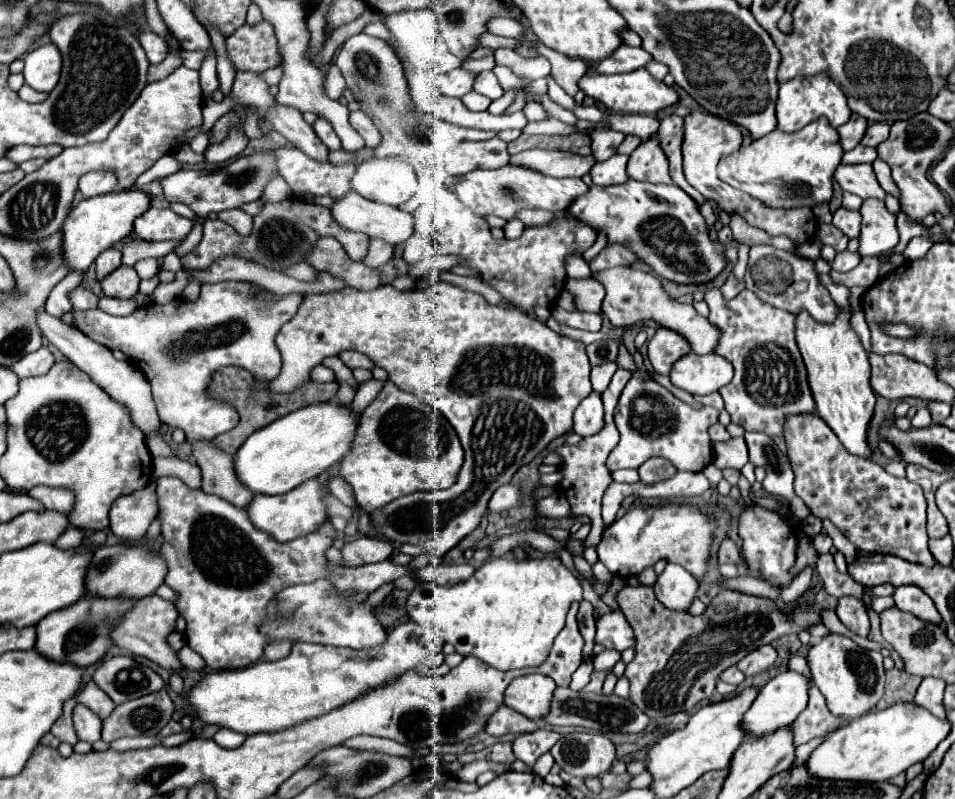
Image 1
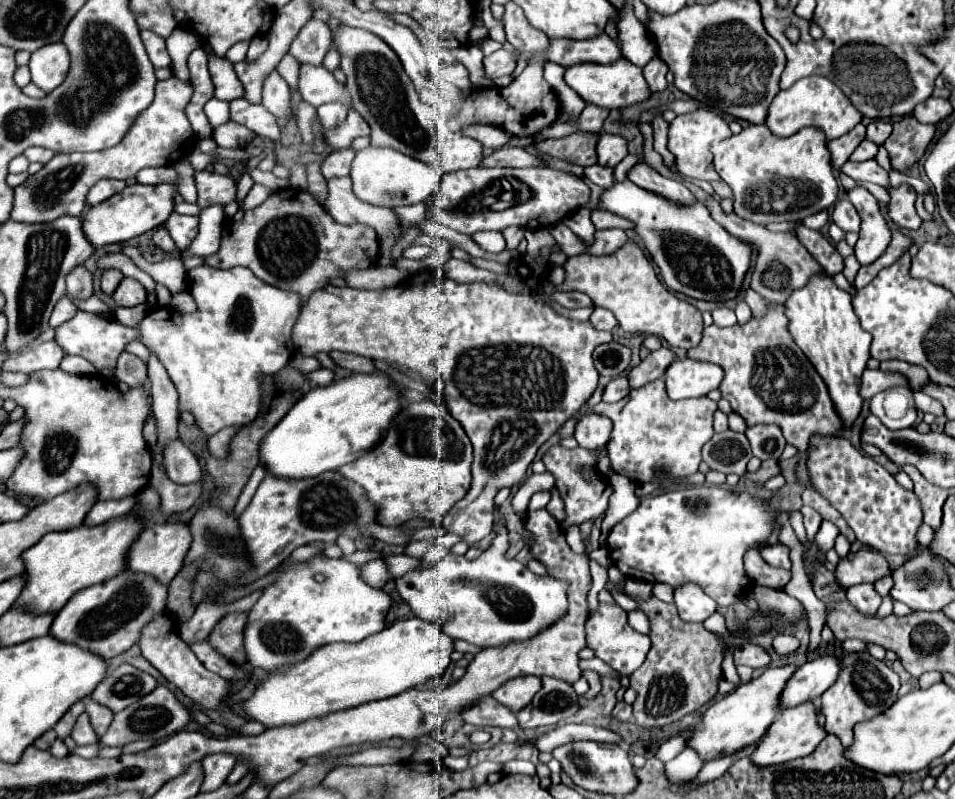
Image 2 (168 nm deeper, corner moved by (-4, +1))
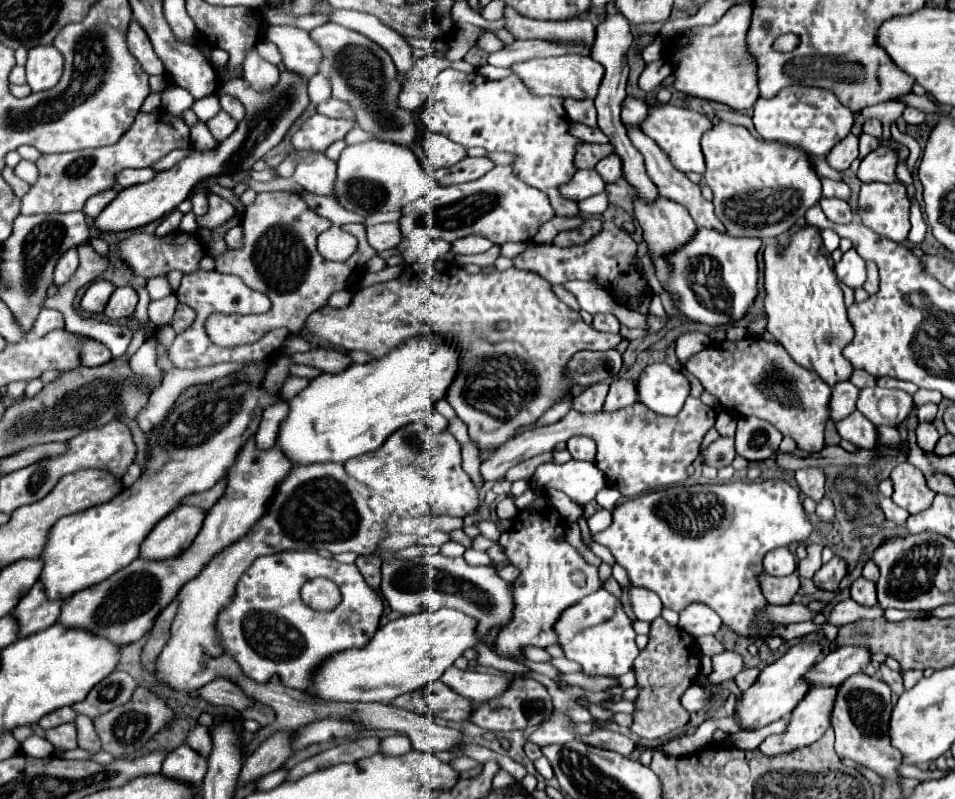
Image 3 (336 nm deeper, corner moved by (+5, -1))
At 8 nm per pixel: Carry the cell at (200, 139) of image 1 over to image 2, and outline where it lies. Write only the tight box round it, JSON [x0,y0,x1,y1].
[204,98,230,128]

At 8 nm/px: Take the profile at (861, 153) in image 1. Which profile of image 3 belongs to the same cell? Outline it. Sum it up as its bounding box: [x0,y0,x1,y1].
[859,134,879,158]

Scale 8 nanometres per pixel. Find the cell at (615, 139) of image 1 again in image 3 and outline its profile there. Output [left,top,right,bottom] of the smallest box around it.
[595,154,623,184]

